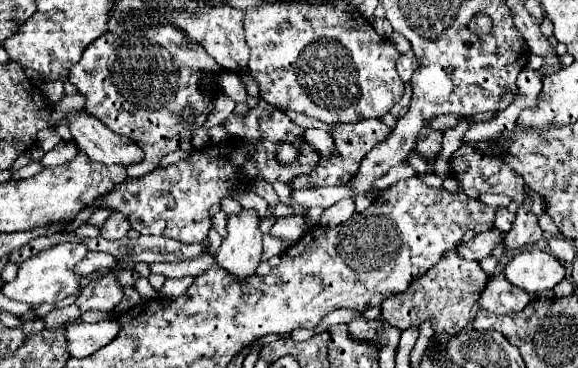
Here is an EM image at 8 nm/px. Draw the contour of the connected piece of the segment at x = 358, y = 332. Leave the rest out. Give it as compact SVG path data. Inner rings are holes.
M358 314L356 318L352 318L352 322L348 322L348 332L352 338L360 340L360 342L368 342L372 346L378 348L378 330L382 328L382 324L378 320L366 320L362 314Z

